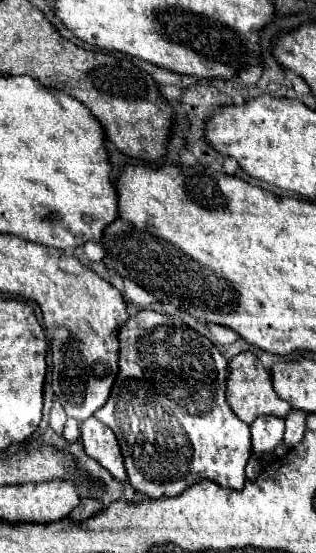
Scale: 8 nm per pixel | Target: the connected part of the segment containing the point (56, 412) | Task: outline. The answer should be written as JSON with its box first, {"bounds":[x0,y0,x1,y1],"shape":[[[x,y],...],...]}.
{"bounds":[49,402,67,434],"shape":[[[53,402],[53,408],[51,408],[51,422],[49,426],[57,432],[57,434],[63,434],[63,426],[67,422],[67,416],[63,412],[63,406],[59,402]]]}

